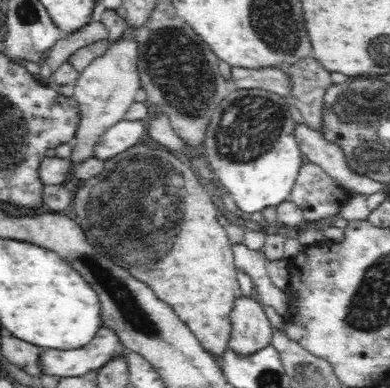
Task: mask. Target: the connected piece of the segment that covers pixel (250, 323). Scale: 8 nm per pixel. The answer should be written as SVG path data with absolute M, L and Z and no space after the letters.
M240 296L231 312L232 332L229 349L239 356L250 356L271 344L273 327L259 303Z

